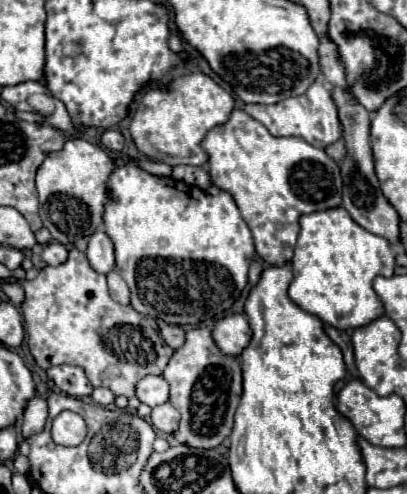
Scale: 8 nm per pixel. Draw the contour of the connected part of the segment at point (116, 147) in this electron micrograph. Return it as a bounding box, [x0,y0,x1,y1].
[102,130,124,152]

